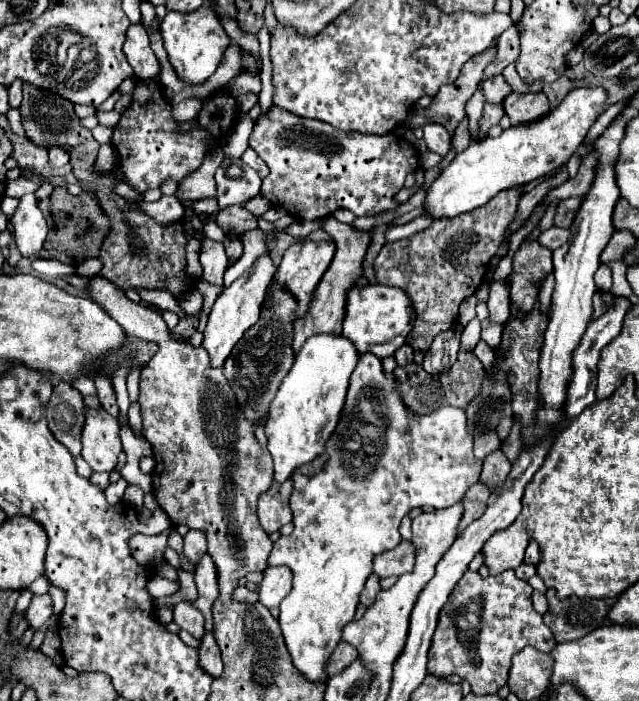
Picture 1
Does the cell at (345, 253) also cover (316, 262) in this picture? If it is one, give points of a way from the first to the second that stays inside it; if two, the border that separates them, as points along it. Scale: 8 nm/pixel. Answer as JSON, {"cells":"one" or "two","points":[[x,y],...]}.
{"cells":"two","points":[[295,319],[300,319],[309,310],[309,303],[313,298],[314,290],[336,255],[336,245],[333,241]]}

